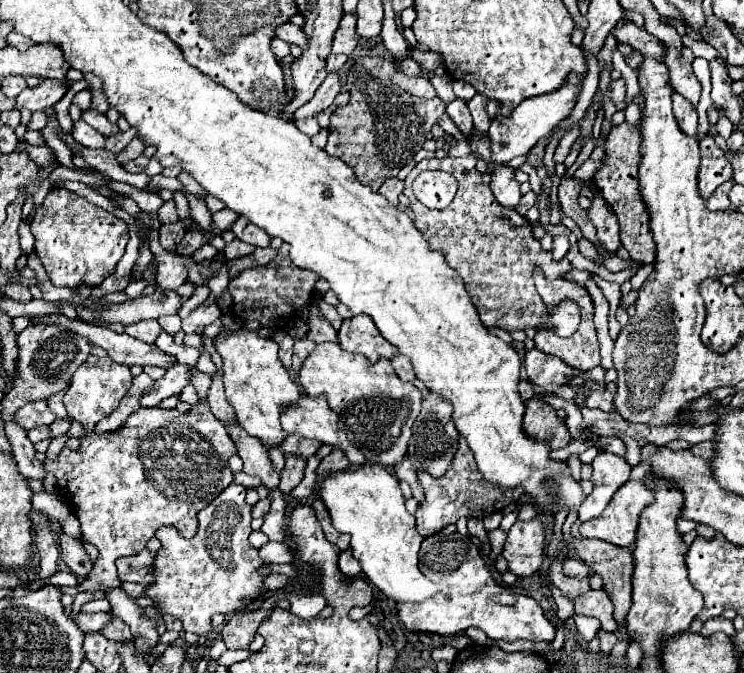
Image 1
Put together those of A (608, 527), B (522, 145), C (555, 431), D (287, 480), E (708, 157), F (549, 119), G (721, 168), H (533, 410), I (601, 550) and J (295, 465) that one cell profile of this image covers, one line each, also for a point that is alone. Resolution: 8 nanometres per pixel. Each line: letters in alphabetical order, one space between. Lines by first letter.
A
B F
C H
D J
E G
I

